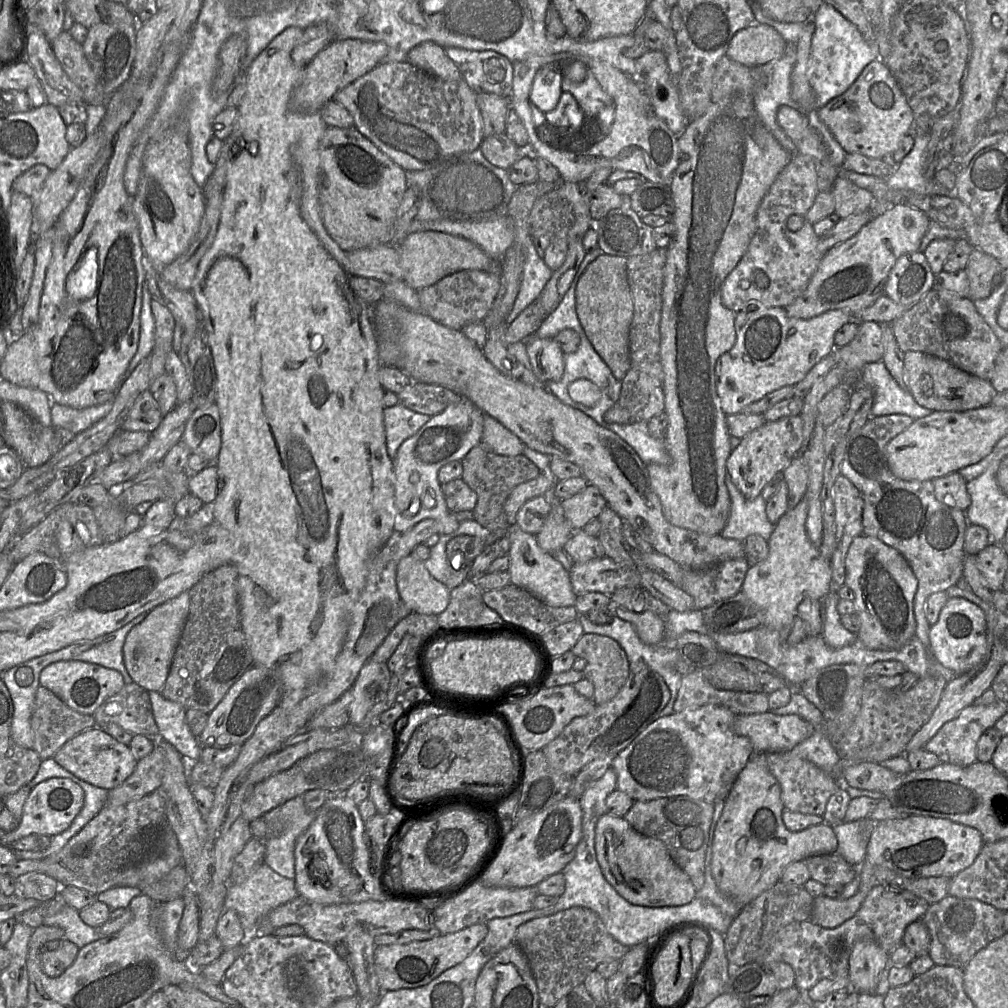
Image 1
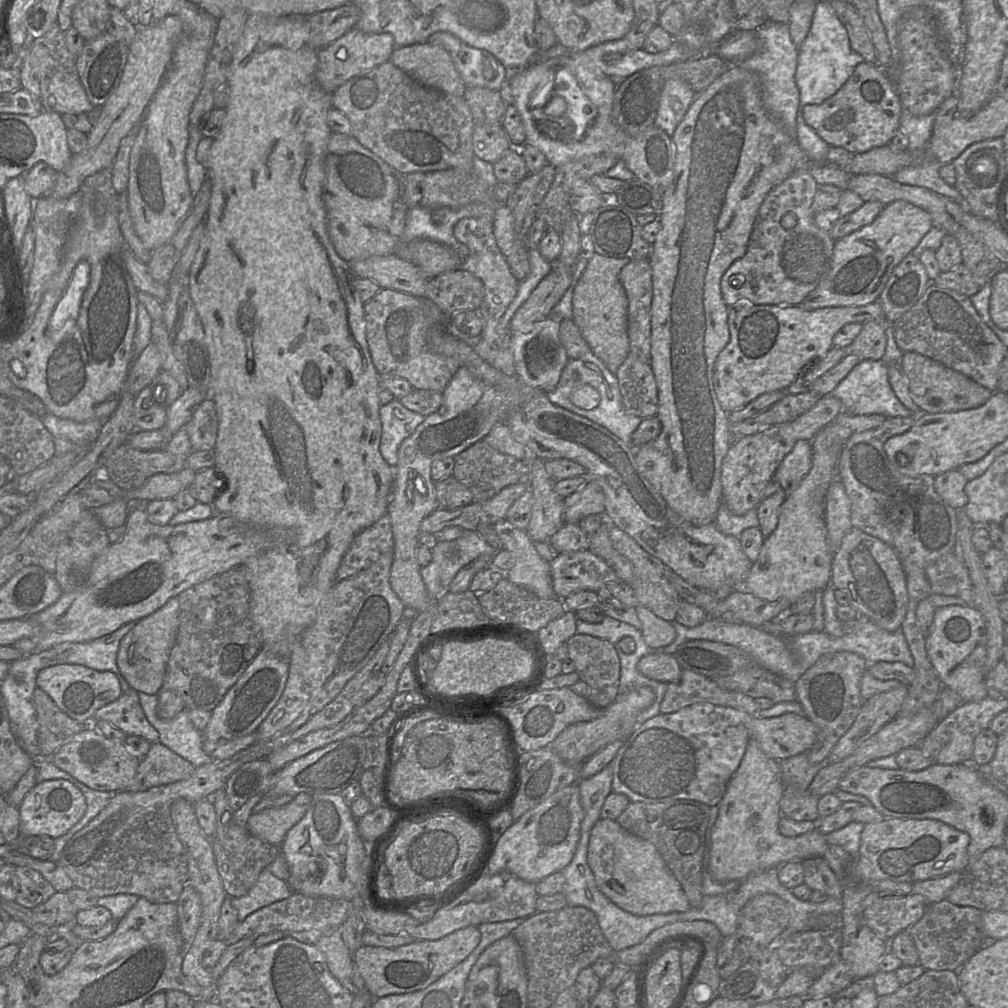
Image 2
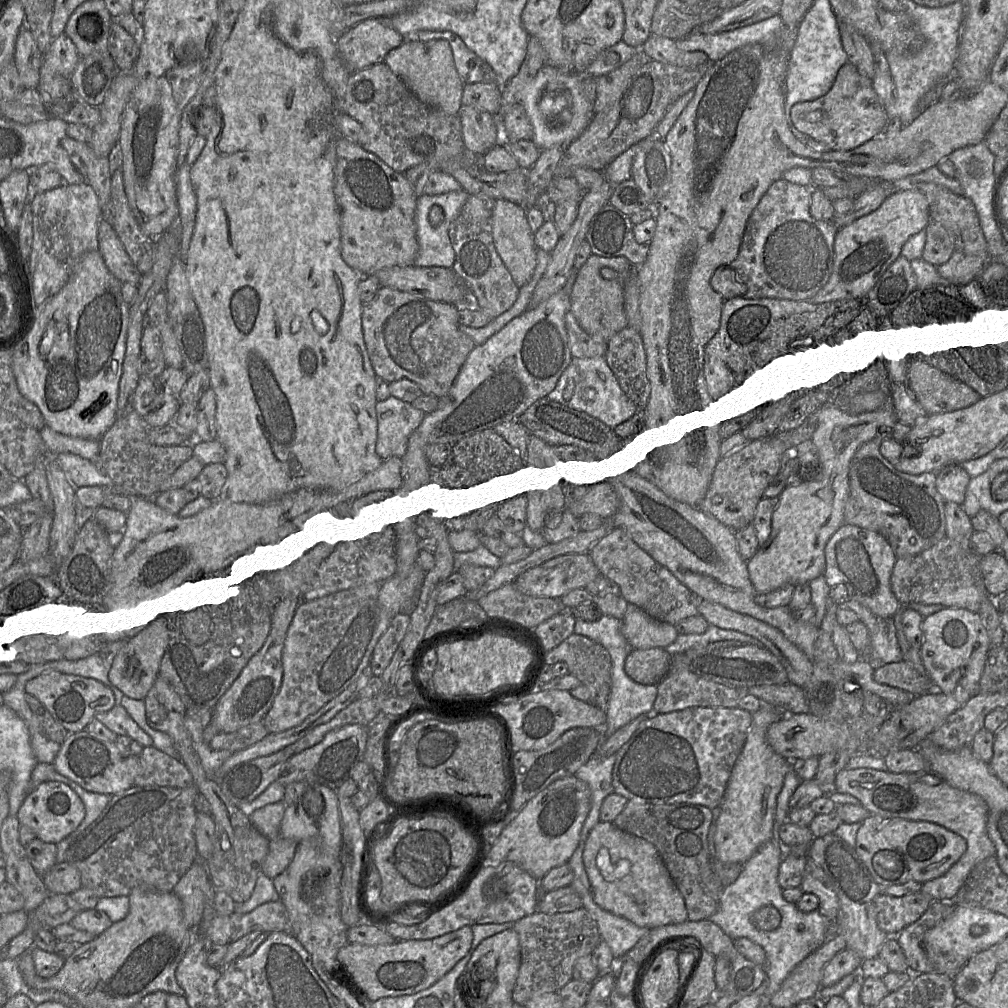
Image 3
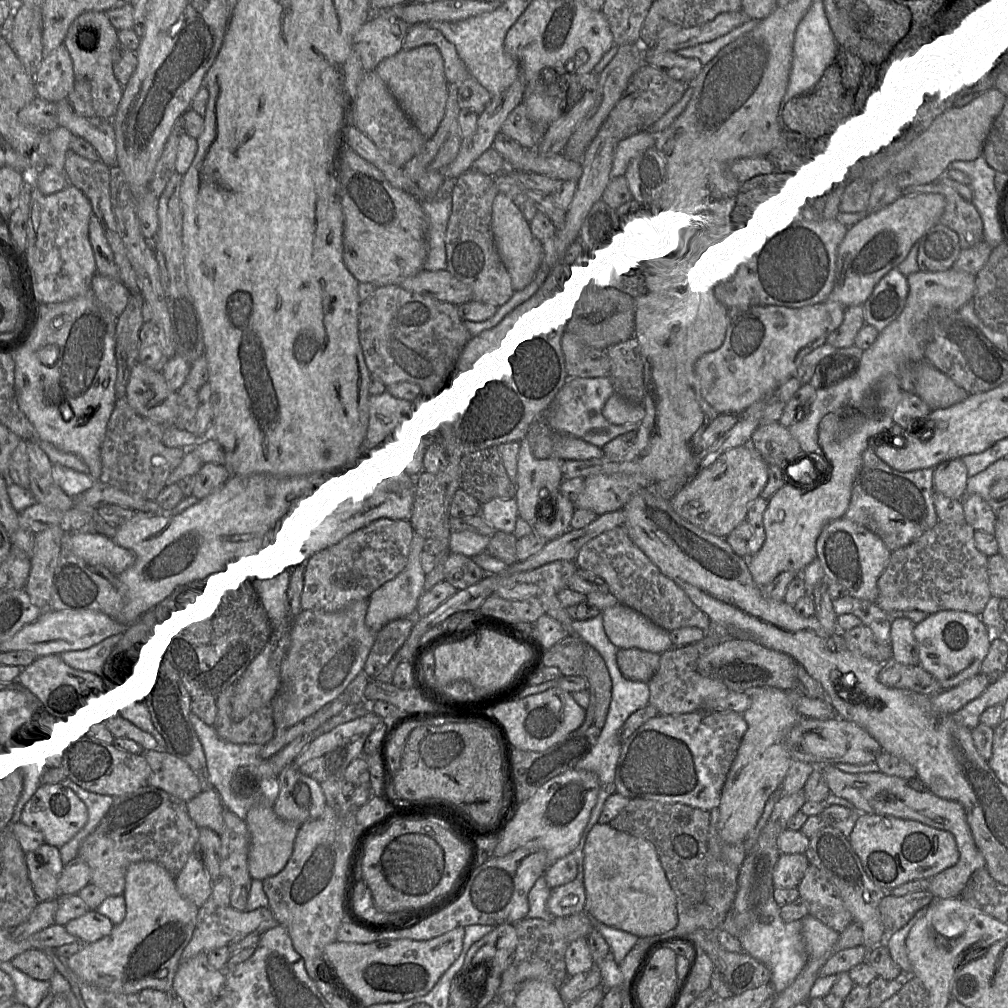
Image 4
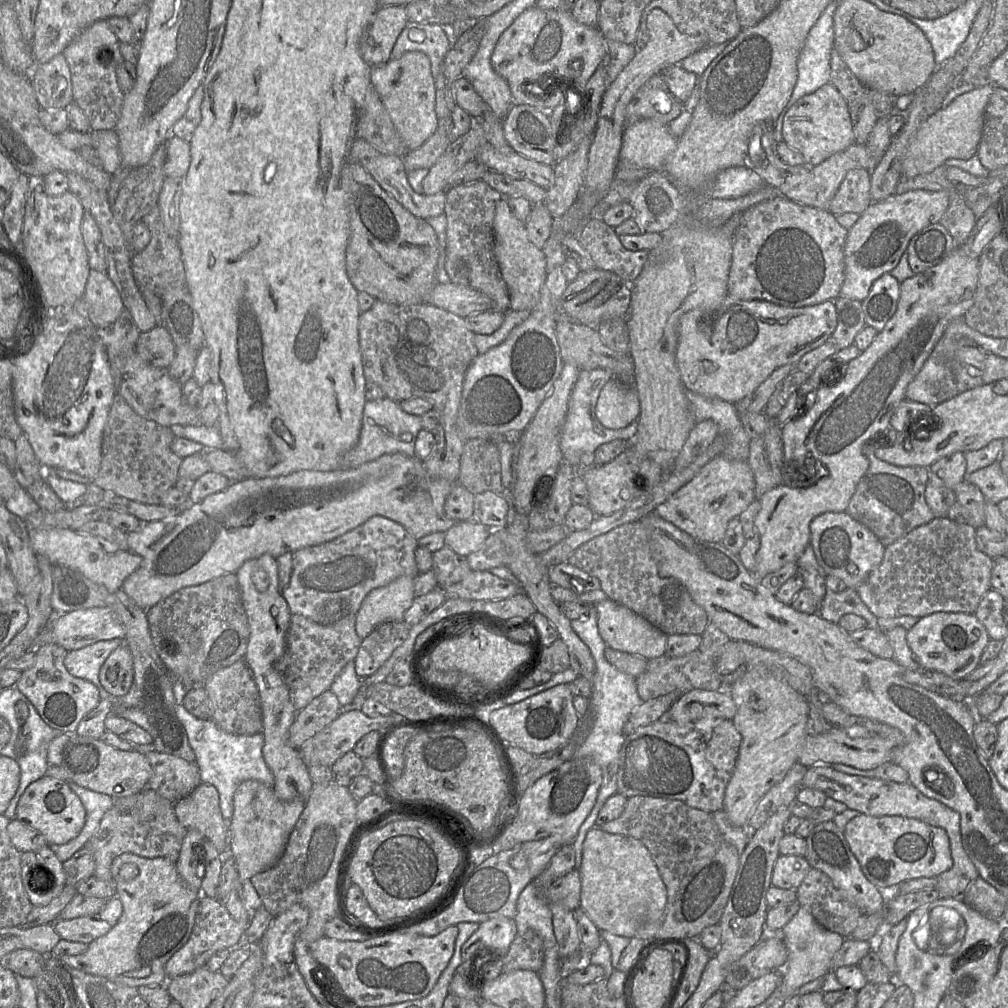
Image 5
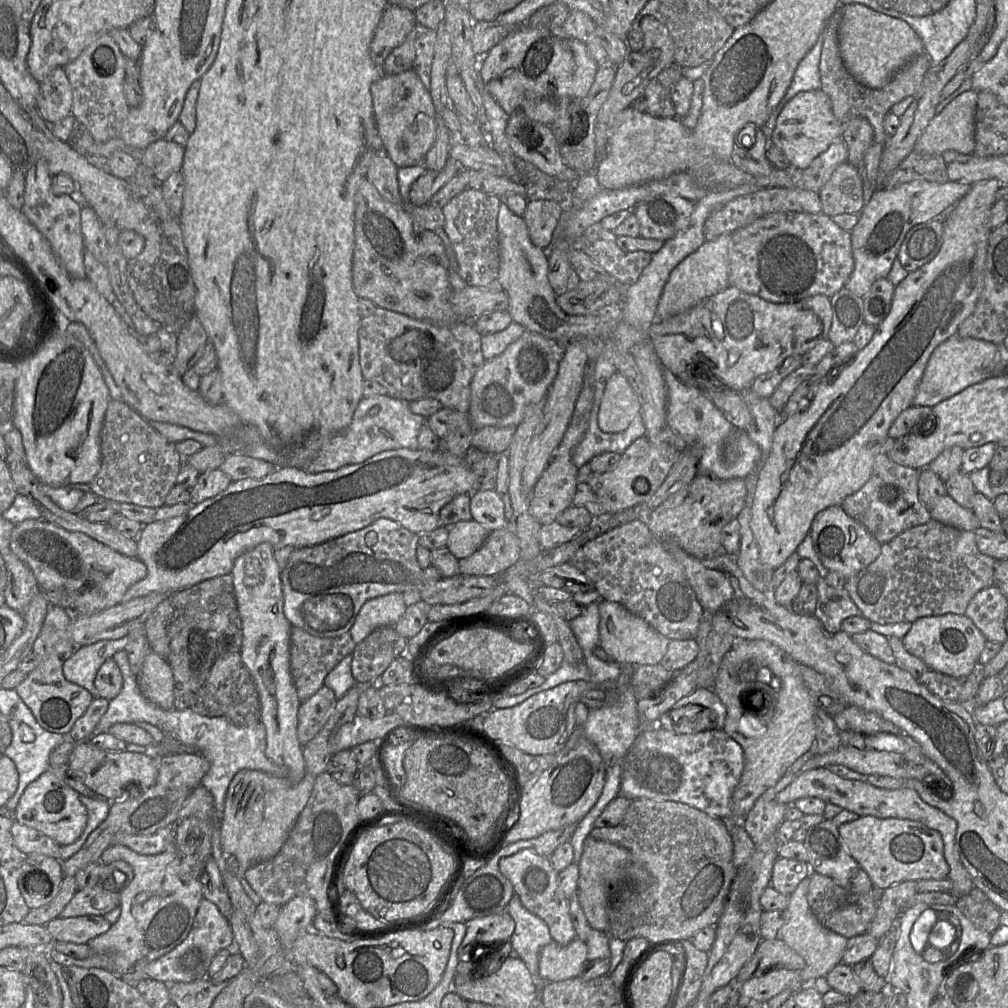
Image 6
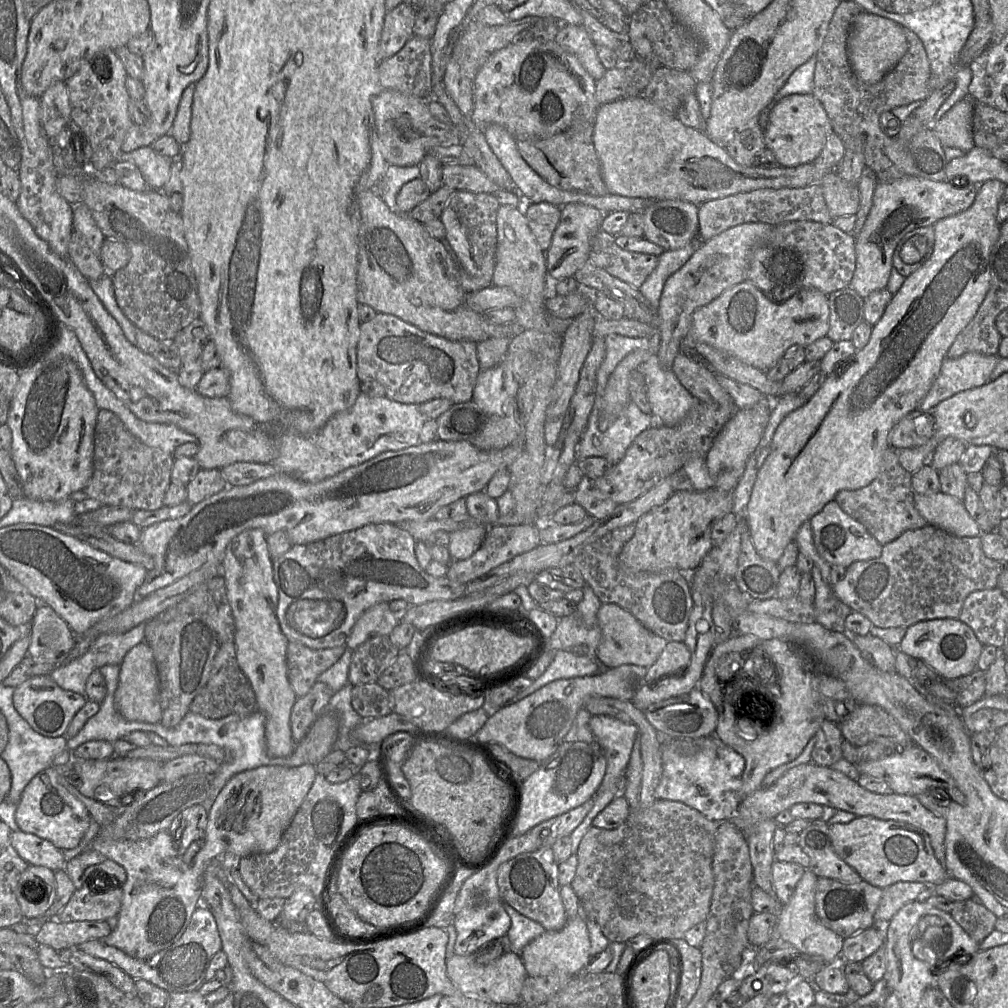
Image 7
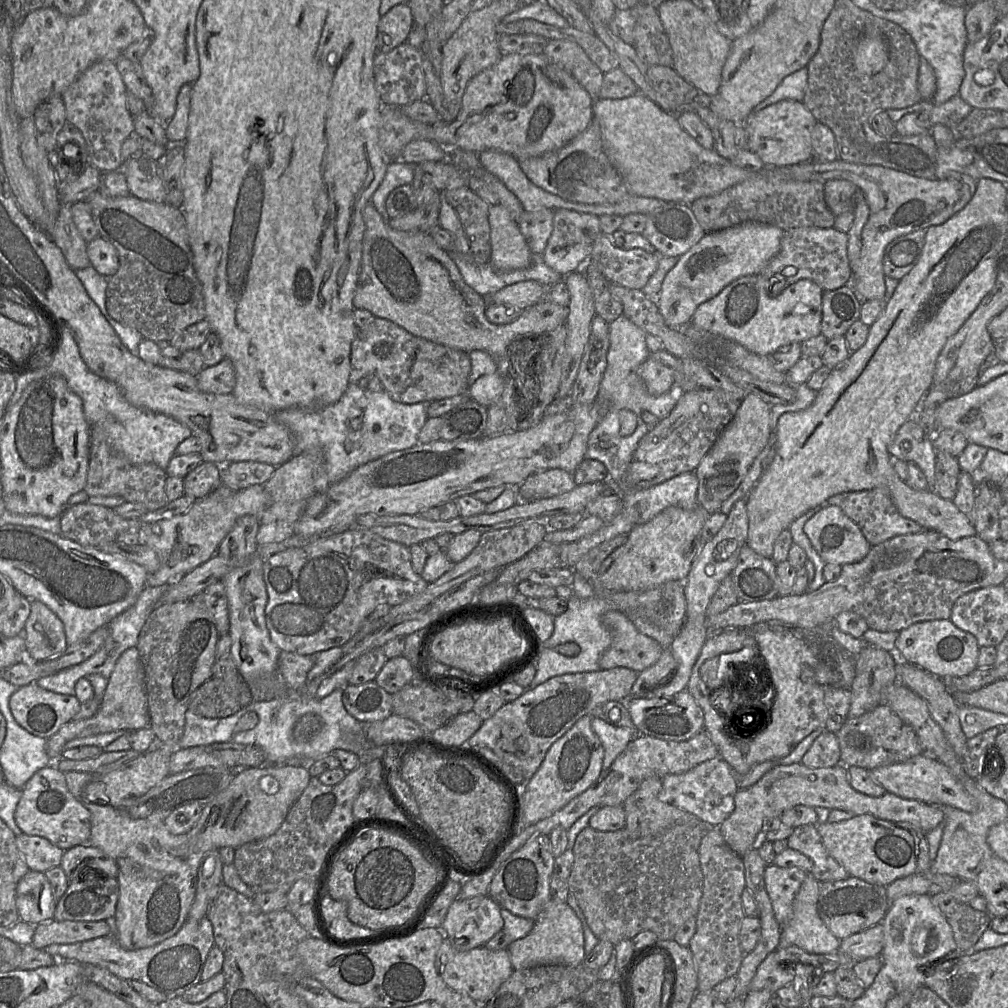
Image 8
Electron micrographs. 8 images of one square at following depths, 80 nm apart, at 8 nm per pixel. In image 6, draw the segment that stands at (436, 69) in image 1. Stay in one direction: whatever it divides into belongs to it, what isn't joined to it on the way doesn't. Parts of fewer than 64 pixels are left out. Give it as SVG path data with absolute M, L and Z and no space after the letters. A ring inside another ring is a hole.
M412 70L393 75L383 74L381 71L381 76L371 86L371 94L376 127L382 141L382 151L398 168L421 164L435 142L437 131L435 107L430 90Z

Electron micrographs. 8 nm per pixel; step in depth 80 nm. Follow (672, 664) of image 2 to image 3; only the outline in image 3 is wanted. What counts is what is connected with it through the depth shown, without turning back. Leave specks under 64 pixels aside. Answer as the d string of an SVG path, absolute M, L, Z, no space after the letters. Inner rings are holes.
M664 648L632 649L624 663L625 673L641 684L658 684L667 674L671 655Z

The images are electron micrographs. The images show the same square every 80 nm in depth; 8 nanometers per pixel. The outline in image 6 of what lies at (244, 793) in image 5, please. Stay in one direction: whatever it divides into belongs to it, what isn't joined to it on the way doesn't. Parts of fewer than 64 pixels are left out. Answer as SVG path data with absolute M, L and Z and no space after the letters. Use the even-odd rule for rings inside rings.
M248 769L234 775L218 826L222 851L234 855L239 862L237 876L243 876L251 865L269 860L280 851L309 800L315 779L316 776L306 773L299 783L291 784L287 778Z

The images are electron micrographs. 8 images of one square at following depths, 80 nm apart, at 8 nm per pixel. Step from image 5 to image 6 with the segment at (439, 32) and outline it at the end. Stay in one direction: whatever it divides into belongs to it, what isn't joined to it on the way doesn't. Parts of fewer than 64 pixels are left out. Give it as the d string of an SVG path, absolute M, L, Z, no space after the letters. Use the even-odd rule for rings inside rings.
M416 23L405 41L385 59L381 67L382 73L393 75L412 70L430 90L436 39L437 30Z

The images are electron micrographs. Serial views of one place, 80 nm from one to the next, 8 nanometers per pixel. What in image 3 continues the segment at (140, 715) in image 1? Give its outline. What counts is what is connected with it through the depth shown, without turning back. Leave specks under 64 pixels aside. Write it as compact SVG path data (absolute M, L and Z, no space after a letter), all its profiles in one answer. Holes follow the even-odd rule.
M115 703L111 709L100 712L95 717L117 735L129 736L143 747L153 744L152 737L136 723L121 704Z

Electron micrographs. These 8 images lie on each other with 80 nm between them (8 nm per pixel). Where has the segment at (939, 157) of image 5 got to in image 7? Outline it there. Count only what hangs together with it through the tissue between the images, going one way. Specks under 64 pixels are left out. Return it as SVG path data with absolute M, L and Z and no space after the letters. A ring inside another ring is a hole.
M965 97L956 102L938 121L932 124L943 147L954 147L968 152L974 147L972 118L974 101Z

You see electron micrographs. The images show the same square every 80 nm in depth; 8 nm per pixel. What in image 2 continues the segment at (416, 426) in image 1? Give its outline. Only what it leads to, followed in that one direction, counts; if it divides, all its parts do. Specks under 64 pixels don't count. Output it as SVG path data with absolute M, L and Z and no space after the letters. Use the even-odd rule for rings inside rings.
M394 399L380 407L382 433L380 453L384 460L395 467L398 461L398 450L402 442L411 436L425 420L425 416L413 412Z

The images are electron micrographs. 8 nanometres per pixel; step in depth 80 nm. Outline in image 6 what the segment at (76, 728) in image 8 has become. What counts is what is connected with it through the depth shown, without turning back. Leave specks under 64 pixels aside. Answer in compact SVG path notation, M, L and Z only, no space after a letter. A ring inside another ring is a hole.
M150 650L146 655L137 682L142 695L163 710L173 708L173 671L160 655Z

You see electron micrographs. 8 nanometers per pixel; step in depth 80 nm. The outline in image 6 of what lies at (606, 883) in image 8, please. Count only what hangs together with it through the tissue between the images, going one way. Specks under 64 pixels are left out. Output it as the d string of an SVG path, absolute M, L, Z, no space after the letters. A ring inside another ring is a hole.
M636 799L631 801L619 825L595 827L590 836L625 847L632 856L632 864L641 864L652 877L652 884L643 891L637 891L627 880L616 882L611 887L608 906L611 937L624 941L634 937L644 937L648 941L667 938L690 940L701 929L717 925L737 872L733 864L732 838L723 820L675 801Z

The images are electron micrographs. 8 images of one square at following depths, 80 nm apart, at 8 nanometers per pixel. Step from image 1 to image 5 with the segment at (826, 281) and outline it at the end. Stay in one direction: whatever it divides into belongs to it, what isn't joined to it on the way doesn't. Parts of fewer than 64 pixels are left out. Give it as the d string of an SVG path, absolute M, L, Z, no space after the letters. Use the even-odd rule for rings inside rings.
M910 190L903 194L893 194L885 200L872 202L860 214L857 222L848 229L844 245L844 281L839 296L863 301L873 282L884 273L890 273L905 253L910 239L923 228L940 221L950 202L948 191Z

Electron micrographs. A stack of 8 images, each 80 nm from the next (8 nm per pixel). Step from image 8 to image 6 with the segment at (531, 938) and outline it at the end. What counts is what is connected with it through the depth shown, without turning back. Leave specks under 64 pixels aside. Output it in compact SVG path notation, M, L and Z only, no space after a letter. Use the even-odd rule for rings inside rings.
M576 937L567 945L552 941L539 954L539 975L546 982L578 977L587 961L586 941Z

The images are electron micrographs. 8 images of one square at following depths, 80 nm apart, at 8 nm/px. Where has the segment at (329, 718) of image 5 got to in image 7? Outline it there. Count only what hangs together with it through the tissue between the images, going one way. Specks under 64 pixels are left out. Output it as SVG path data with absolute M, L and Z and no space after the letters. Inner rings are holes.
M317 681L306 695L297 698L290 717L292 737L296 743L306 736L314 722L326 711L333 693L327 684Z

